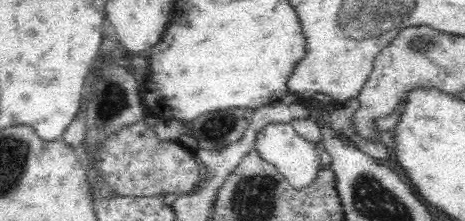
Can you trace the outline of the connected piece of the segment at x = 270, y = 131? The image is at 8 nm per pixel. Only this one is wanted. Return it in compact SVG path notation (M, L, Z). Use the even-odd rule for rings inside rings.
M291 123L267 124L257 133L254 148L263 160L274 164L295 189L305 188L311 184L321 170L318 144L305 140L305 137L301 136Z

